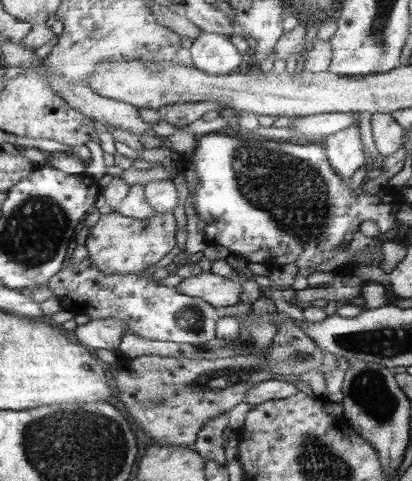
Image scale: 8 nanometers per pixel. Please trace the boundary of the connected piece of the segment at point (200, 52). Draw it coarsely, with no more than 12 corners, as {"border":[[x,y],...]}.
{"border":[[204,32],[189,49],[193,64],[230,74],[244,60],[232,40]]}

